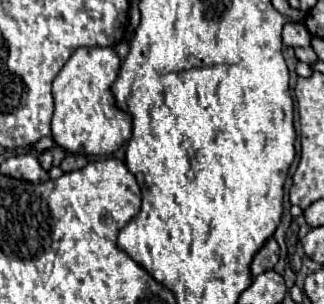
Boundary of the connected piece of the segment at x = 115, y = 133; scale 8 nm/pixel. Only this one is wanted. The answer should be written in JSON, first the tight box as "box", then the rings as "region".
{"box":[52,48,132,156],"region":[[[78,48],[52,84],[54,116],[52,140],[76,154],[110,156],[132,136],[132,116],[112,112],[112,84],[120,70],[120,58],[112,48]]]}

